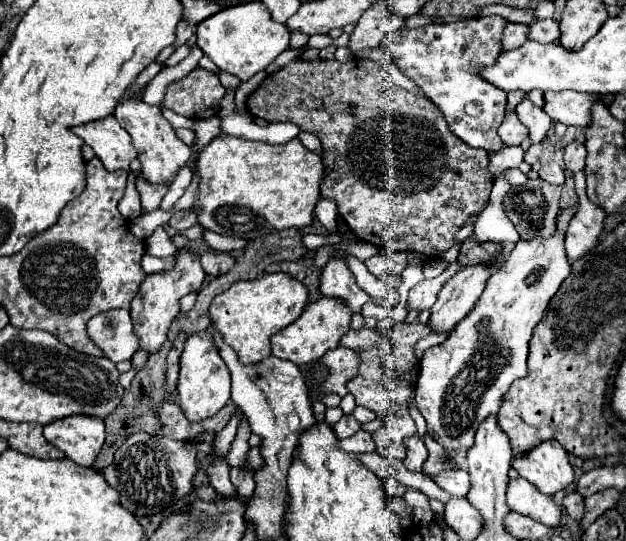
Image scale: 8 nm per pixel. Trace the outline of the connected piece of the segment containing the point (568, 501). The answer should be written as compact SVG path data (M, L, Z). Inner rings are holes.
M570 493L564 499L564 509L574 521L582 521L584 517L584 497L580 493Z

